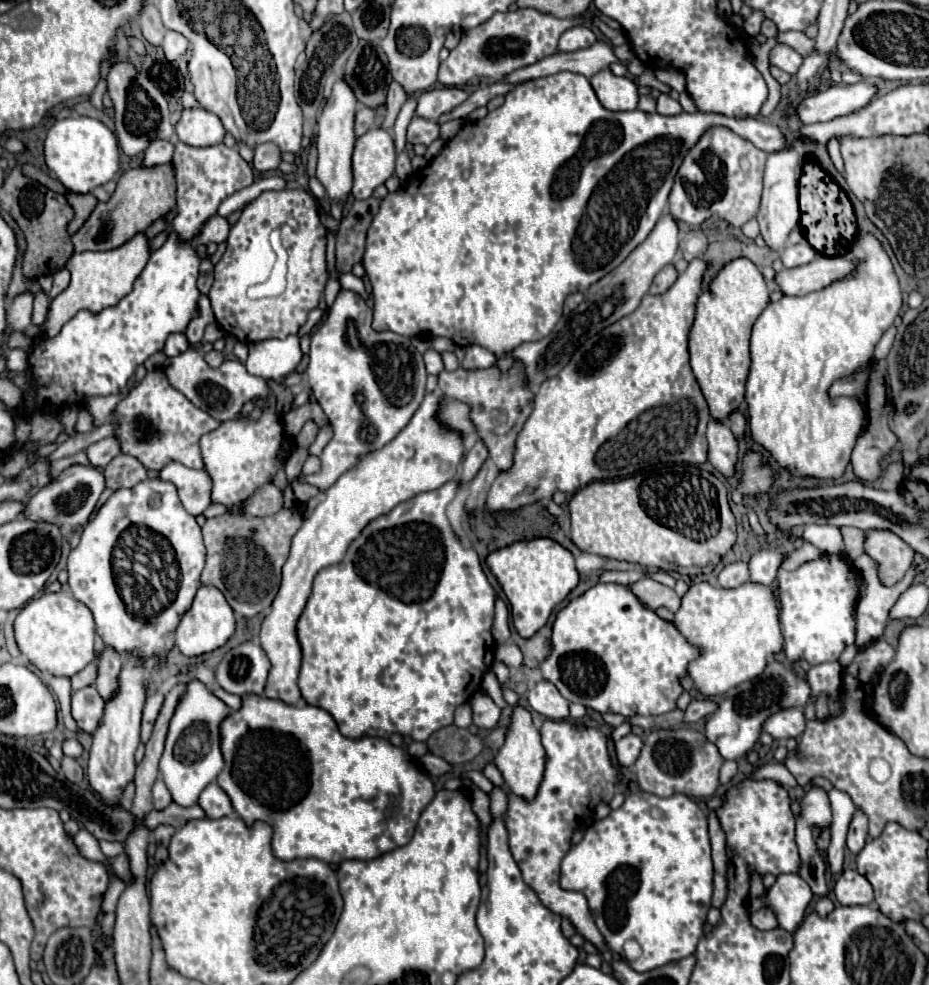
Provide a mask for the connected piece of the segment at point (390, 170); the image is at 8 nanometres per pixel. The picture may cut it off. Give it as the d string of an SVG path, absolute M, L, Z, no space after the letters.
M372 128L356 140L352 156L352 195L356 200L372 196L374 188L394 174L394 140L382 128Z

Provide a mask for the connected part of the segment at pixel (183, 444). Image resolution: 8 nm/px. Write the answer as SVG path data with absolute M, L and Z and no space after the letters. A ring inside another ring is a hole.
M162 370L146 372L146 376L124 396L114 412L112 422L116 424L114 436L120 442L120 450L124 454L134 456L146 470L162 470L168 462L180 462L188 468L204 468L200 454L200 438L216 430L222 422L210 418L204 410L198 410L182 392L174 390L170 382L166 382L166 374Z

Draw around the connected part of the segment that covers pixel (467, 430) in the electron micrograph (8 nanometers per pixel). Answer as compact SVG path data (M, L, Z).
M444 398L442 406L438 408L438 418L442 420L444 426L448 426L448 430L458 430L462 438L466 438L468 434L476 434L476 426L470 418L470 404L452 402Z

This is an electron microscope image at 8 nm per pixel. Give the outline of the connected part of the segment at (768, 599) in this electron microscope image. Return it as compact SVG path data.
M746 582L738 588L694 584L682 598L674 624L692 644L704 648L704 654L688 666L688 676L704 696L724 694L756 678L784 648L778 600L770 586L758 586L758 582Z

